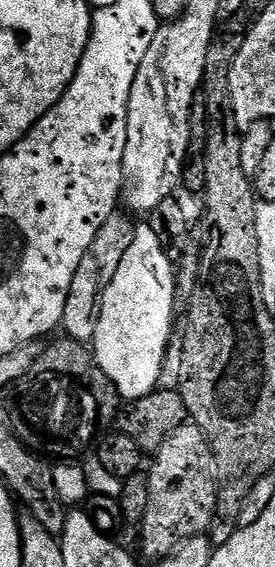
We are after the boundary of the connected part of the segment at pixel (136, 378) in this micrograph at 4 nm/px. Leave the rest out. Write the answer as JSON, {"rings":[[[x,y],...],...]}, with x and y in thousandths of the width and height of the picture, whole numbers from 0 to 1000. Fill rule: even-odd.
{"rings":[[[545,395],[495,397],[469,444],[455,444],[411,501],[375,519],[338,623],[345,640],[411,670],[447,705],[542,698],[582,679],[607,608],[622,603],[622,568],[636,561],[640,471],[622,455],[607,457],[607,446]]]}

